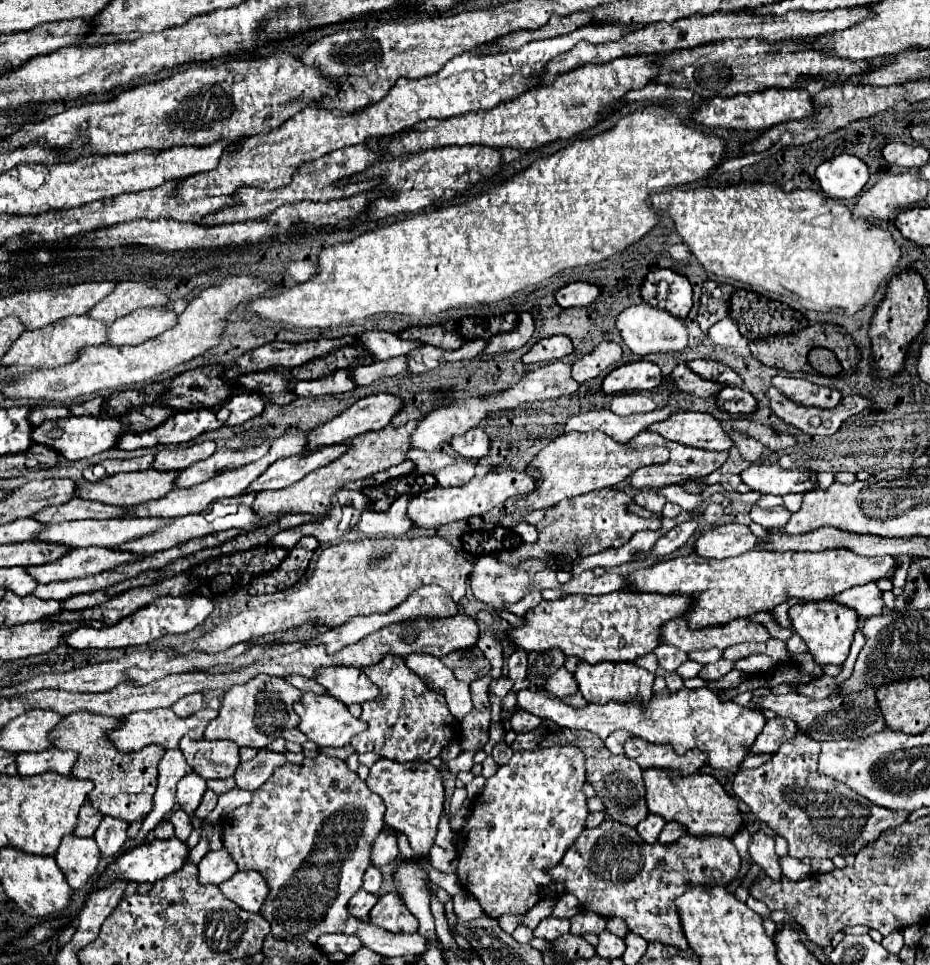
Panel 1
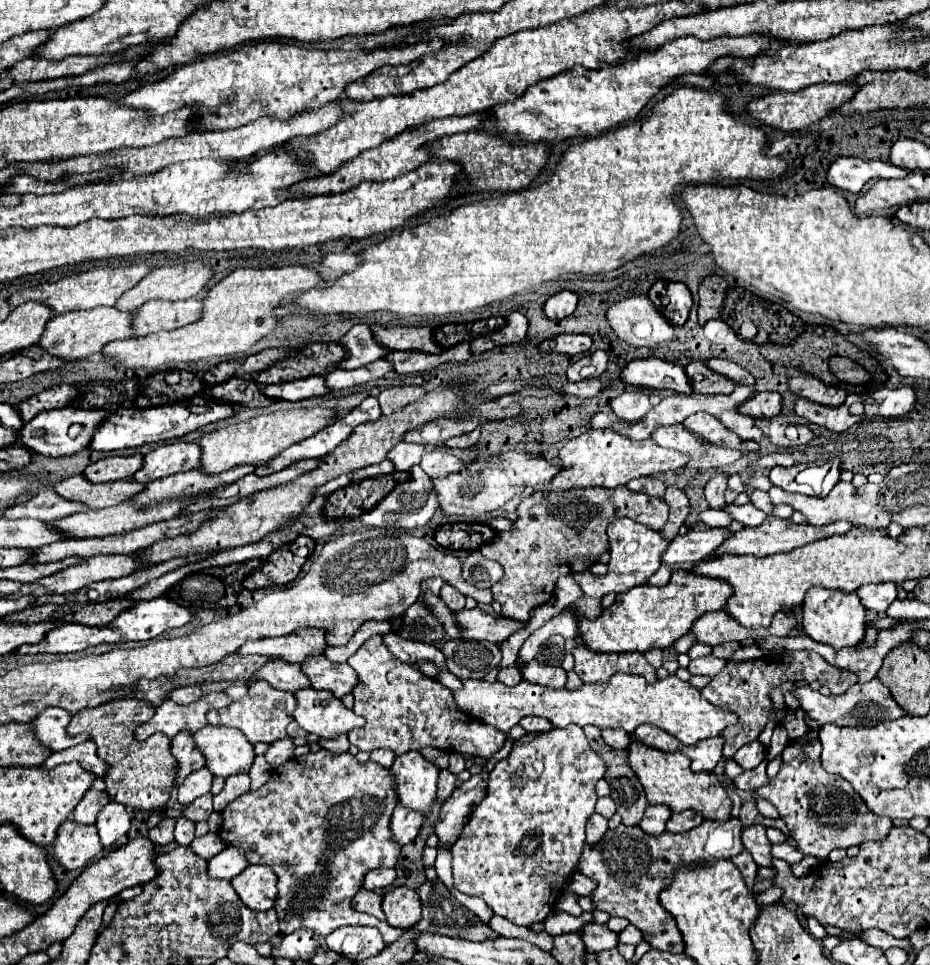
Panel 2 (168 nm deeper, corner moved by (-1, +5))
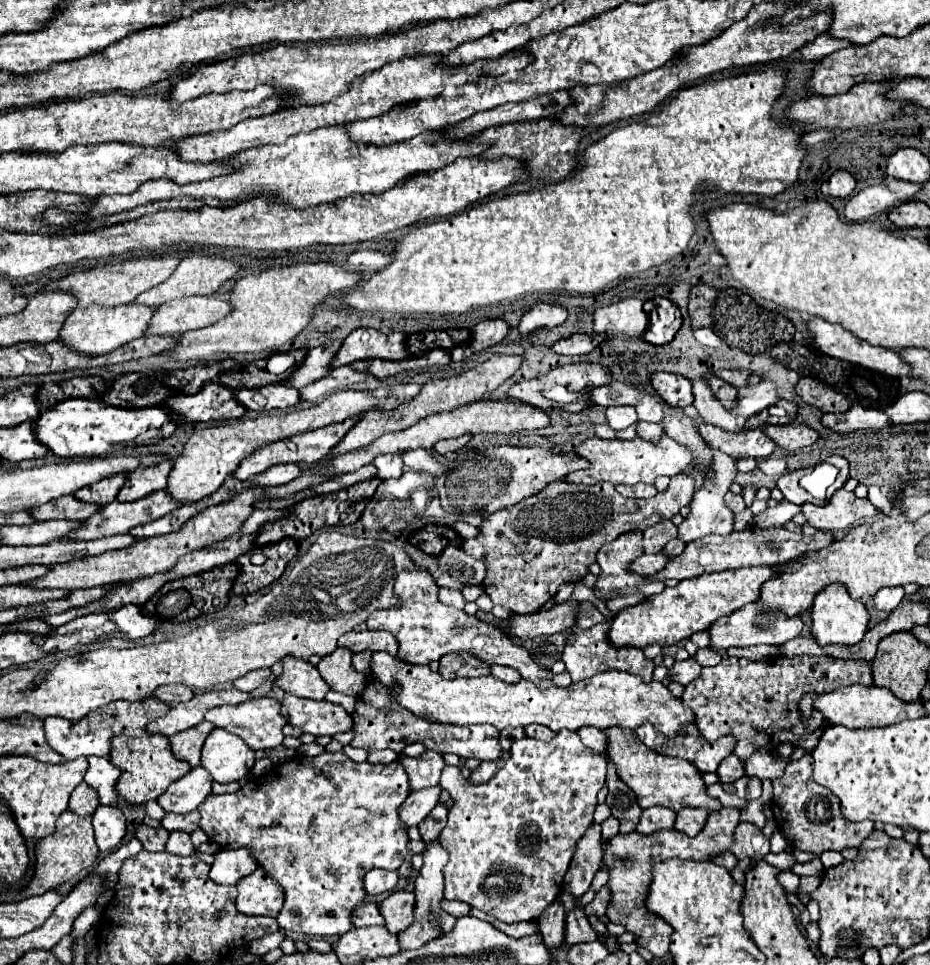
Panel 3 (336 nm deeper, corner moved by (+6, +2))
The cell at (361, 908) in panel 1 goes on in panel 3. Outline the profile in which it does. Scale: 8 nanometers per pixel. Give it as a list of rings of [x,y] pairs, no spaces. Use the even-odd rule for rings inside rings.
[[[360,903],[360,905],[352,911],[352,925],[354,925],[354,927],[384,925],[384,917],[380,915],[376,903]]]

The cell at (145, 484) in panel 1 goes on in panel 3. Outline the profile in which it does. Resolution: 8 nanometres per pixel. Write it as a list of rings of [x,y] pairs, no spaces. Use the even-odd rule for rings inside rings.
[[[74,495],[58,497],[56,501],[48,501],[36,509],[32,509],[32,515],[36,521],[48,521],[48,519],[88,519],[92,513],[96,513],[100,505],[84,505],[84,501],[76,499]]]

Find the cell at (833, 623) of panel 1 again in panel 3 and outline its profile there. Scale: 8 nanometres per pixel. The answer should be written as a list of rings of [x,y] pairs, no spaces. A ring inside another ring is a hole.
[[[828,585],[824,587],[812,603],[810,609],[812,615],[812,637],[818,641],[818,645],[856,645],[860,643],[860,639],[864,637],[866,629],[868,629],[868,611],[866,607],[848,597],[848,591],[844,589],[844,585]]]

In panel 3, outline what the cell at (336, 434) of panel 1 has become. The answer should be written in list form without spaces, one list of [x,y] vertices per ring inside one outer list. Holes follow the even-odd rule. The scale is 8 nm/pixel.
[[[348,419],[344,423],[336,423],[336,425],[328,425],[324,429],[316,429],[316,431],[308,431],[308,433],[302,433],[302,435],[296,435],[296,437],[290,437],[290,439],[284,439],[284,441],[278,441],[274,445],[266,445],[266,447],[260,447],[256,453],[252,453],[250,457],[246,457],[242,463],[240,463],[240,469],[236,469],[234,477],[238,477],[240,481],[250,481],[252,477],[264,473],[266,469],[270,469],[272,465],[280,465],[280,463],[318,463],[320,459],[324,459],[330,449],[344,437],[344,433],[356,423],[358,419]]]

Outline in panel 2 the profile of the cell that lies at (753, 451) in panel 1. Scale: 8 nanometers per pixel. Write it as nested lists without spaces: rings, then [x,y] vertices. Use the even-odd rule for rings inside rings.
[[[723,412],[719,416],[719,420],[729,430],[733,430],[735,434],[739,434],[743,440],[755,440],[755,442],[761,442],[763,440],[763,432],[755,426],[755,420],[749,418],[749,416],[743,416],[739,412]]]

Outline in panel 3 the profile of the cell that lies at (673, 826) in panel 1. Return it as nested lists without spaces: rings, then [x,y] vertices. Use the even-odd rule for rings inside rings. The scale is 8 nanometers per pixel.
[[[692,807],[680,809],[680,811],[676,813],[674,829],[680,831],[680,833],[684,833],[684,835],[694,837],[694,835],[704,827],[706,817],[708,817],[708,811],[704,811],[704,809],[692,809]]]

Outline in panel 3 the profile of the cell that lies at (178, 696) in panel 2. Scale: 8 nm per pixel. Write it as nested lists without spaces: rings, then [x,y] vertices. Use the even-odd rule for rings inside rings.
[[[164,685],[164,687],[156,689],[154,697],[160,701],[166,701],[168,705],[176,705],[176,703],[190,701],[194,697],[194,693],[192,693],[192,689],[188,689],[184,685]]]

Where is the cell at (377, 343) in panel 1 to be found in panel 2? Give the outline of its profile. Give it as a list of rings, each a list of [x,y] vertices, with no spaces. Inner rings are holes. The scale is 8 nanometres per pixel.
[[[355,324],[339,340],[339,344],[347,350],[347,358],[343,358],[343,362],[339,362],[339,366],[337,366],[337,368],[343,368],[343,370],[353,370],[353,368],[365,366],[373,360],[383,358],[389,352],[375,342],[367,324]]]

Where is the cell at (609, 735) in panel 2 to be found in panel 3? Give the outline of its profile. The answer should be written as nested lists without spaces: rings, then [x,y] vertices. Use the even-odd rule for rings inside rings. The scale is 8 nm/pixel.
[[[580,727],[578,735],[582,739],[582,743],[586,747],[590,747],[596,753],[604,753],[606,751],[606,733],[596,729],[596,727]]]

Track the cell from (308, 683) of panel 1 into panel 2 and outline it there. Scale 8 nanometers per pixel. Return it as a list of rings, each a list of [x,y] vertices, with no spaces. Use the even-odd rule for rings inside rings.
[[[271,660],[265,666],[261,666],[255,676],[251,678],[253,682],[265,680],[277,690],[285,692],[297,692],[299,688],[309,688],[309,678],[301,672],[299,664],[291,664],[285,660]]]

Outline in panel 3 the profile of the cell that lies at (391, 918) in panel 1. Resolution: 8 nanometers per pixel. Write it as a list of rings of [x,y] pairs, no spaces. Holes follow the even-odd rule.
[[[396,891],[380,903],[380,913],[386,919],[386,929],[390,933],[404,931],[412,923],[412,911],[414,911],[414,893],[408,891]]]

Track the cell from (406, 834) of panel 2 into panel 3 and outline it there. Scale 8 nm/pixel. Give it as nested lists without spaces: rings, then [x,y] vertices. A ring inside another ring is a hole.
[[[434,787],[434,789],[422,789],[416,793],[410,793],[406,797],[406,801],[400,807],[400,821],[406,829],[410,827],[418,827],[418,823],[434,809],[436,801],[440,799],[440,791],[442,787]]]

